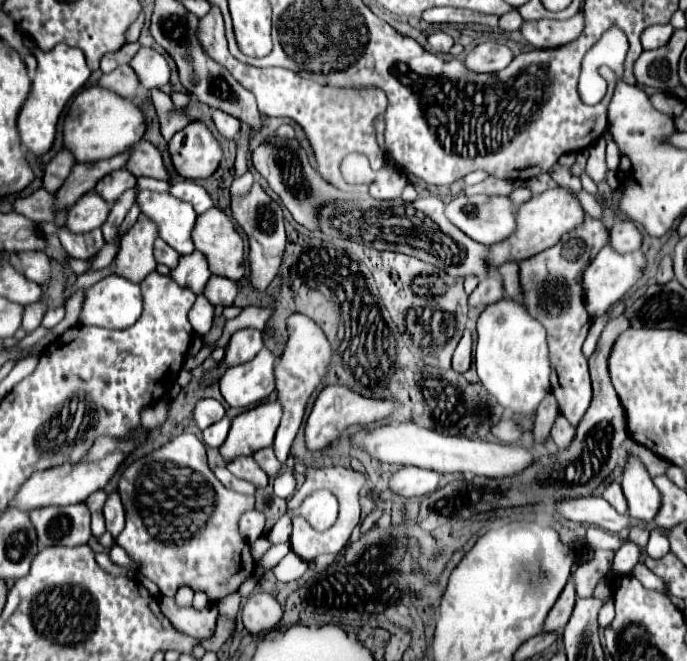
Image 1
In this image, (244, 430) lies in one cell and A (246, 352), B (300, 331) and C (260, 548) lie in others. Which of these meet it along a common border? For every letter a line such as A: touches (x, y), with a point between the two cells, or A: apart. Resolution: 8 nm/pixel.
A: apart
B: touches (280, 419)
C: apart

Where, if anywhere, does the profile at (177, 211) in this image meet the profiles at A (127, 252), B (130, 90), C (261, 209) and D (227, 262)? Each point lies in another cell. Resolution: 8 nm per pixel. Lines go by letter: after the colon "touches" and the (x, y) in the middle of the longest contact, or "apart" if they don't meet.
A: touches (153, 221)
B: apart
C: apart
D: touches (192, 233)

